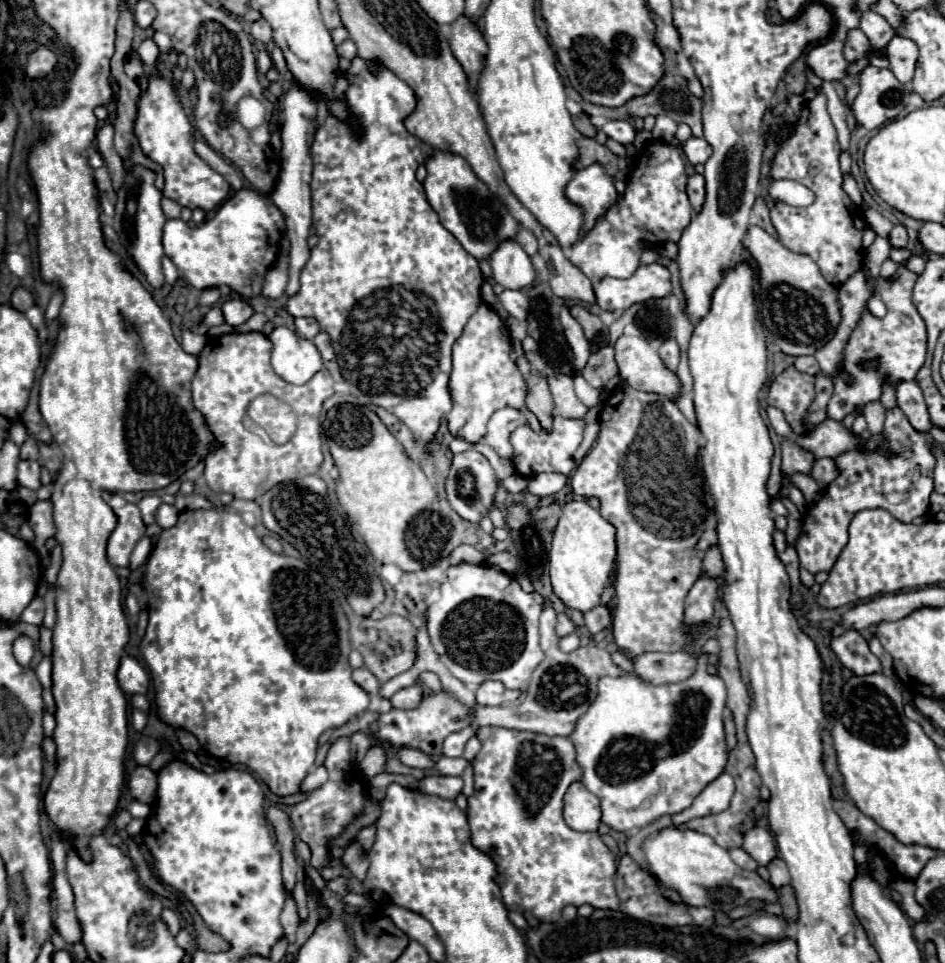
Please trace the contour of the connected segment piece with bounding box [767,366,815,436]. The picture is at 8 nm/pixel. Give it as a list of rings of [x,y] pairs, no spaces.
[[[787,366],[771,384],[769,398],[777,400],[777,408],[783,410],[787,424],[799,436],[805,434],[803,418],[815,398],[813,376],[797,372],[793,366]]]

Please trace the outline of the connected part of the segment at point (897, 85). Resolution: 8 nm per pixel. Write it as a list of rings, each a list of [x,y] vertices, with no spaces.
[[[865,66],[859,86],[861,90],[851,108],[861,126],[875,130],[903,112],[903,96],[907,88],[889,68]]]

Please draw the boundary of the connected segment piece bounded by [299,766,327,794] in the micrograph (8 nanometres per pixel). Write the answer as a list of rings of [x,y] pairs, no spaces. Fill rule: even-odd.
[[[319,766],[319,768],[315,768],[303,782],[301,782],[301,786],[299,786],[299,790],[301,792],[305,792],[305,794],[309,794],[309,792],[313,792],[313,790],[317,790],[319,786],[323,786],[325,784],[325,780],[327,780],[327,772],[325,772],[325,768],[323,766]]]

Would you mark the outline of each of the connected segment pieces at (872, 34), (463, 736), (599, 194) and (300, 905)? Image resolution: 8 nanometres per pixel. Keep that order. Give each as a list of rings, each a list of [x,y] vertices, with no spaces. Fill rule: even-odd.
[[[867,10],[861,16],[859,28],[865,32],[865,36],[869,38],[869,42],[873,44],[873,48],[881,48],[881,50],[895,36],[895,28],[881,14],[877,14],[875,10]]]
[[[467,726],[467,728],[459,730],[459,732],[449,734],[449,736],[445,738],[445,742],[443,742],[443,754],[449,756],[449,758],[463,756],[463,748],[465,748],[465,744],[467,744],[467,740],[469,740],[471,736],[475,736],[475,728],[473,728],[473,726]]]
[[[591,164],[589,168],[577,170],[575,178],[567,184],[567,198],[585,210],[583,234],[595,226],[597,218],[603,216],[609,206],[617,200],[617,190],[603,164]]]
[[[297,882],[292,894],[297,905],[297,913],[300,921],[306,921],[308,919],[308,909],[307,894],[304,883]]]

